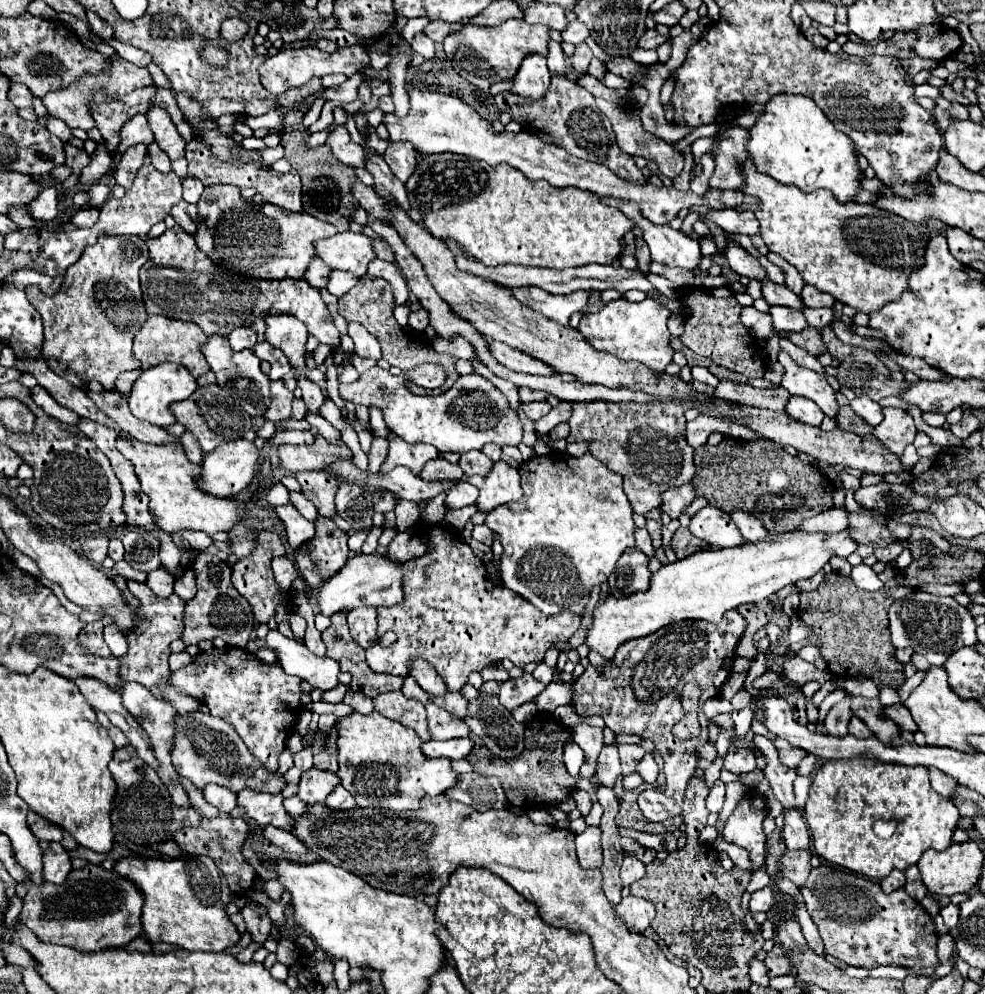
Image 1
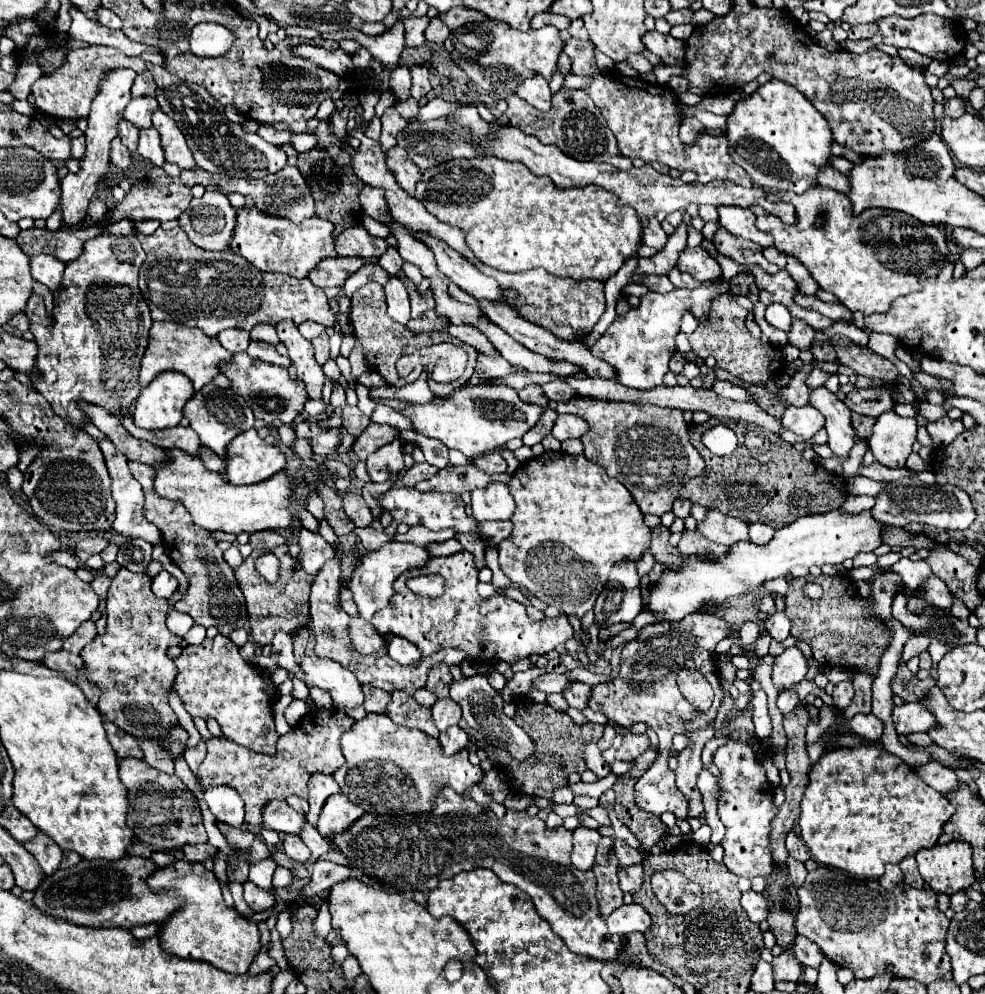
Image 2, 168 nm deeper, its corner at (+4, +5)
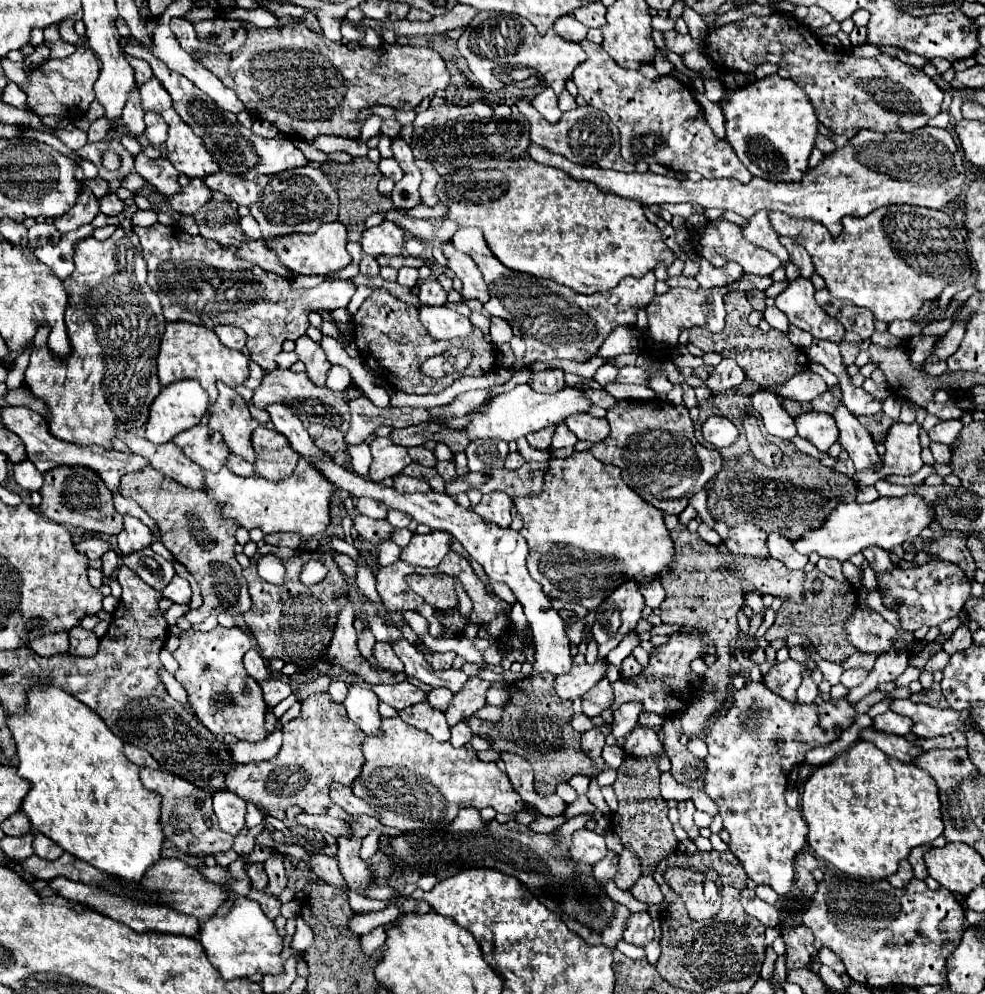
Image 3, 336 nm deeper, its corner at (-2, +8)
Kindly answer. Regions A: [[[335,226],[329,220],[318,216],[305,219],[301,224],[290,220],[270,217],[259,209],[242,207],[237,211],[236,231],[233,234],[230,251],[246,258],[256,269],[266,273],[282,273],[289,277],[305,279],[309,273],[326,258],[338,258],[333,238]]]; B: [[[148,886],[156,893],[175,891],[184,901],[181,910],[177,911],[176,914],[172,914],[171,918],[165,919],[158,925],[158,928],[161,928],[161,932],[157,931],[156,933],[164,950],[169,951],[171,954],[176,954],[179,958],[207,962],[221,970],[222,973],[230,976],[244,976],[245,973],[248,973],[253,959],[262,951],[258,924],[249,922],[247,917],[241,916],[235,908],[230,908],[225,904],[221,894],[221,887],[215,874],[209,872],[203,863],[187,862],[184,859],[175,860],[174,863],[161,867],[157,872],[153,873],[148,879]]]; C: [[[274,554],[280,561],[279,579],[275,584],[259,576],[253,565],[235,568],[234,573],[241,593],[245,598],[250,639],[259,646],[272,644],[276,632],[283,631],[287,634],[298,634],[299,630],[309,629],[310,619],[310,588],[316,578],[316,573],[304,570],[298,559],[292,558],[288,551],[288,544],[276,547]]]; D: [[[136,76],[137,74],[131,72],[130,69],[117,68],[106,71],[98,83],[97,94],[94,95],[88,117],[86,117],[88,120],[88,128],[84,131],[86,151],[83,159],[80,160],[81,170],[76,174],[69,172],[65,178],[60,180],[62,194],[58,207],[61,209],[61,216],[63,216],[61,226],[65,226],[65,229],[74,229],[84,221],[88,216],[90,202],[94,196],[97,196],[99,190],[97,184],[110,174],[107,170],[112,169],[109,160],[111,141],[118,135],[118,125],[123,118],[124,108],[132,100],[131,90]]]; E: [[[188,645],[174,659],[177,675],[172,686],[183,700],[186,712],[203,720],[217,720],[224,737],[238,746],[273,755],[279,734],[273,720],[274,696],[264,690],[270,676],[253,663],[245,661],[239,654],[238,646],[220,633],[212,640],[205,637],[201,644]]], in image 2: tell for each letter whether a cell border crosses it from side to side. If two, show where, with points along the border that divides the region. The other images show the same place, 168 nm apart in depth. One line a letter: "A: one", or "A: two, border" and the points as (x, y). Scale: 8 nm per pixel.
A: one
B: one
C: one
D: one
E: one

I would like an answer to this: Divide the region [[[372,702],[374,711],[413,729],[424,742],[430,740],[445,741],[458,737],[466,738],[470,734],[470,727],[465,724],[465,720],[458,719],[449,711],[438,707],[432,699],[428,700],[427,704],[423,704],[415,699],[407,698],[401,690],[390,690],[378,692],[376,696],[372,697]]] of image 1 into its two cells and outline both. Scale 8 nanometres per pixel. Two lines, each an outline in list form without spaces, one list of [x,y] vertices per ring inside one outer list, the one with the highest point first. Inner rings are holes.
[[[401,690],[378,692],[372,697],[372,702],[374,711],[413,729],[422,741],[430,741],[426,709],[423,703],[407,698]]]
[[[432,699],[424,704],[430,740],[445,741],[447,739],[466,738],[470,727],[465,720],[454,717],[449,711],[435,705]]]

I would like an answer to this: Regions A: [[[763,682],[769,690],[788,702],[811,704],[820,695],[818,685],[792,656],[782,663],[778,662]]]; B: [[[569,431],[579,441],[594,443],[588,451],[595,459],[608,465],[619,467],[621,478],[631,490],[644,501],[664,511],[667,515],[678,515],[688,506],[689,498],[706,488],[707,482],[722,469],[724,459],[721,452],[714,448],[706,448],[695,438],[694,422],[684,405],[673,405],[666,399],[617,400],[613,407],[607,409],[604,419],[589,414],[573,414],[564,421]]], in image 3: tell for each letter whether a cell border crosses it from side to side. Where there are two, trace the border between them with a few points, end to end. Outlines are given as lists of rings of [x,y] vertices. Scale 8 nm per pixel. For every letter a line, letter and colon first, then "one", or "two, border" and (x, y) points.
A: two, border (806, 672), (795, 691), (796, 701)
B: two, border (604, 418), (608, 424), (608, 433), (595, 444)

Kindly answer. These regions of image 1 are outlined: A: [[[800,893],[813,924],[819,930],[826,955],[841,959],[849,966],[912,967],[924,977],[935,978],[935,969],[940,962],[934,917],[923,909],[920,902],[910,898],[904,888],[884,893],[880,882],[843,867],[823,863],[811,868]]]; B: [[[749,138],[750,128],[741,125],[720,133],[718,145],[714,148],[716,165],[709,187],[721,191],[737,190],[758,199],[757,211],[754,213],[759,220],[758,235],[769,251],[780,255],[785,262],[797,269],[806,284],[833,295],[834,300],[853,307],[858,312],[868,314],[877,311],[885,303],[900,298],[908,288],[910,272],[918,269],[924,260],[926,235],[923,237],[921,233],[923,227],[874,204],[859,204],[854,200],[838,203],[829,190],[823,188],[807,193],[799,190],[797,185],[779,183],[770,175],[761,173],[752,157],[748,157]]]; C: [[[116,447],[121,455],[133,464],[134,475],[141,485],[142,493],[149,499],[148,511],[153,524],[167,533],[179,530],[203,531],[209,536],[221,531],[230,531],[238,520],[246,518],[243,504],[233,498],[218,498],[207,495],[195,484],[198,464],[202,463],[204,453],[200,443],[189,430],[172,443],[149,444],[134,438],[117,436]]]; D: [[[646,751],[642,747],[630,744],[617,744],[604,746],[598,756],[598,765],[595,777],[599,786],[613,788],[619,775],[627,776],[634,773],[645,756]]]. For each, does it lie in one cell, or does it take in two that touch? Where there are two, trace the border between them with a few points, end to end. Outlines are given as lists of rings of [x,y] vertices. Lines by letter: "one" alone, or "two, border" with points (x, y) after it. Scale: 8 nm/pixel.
A: one
B: two, border (748, 158), (738, 166), (743, 182), (736, 189)
C: two, border (177, 439), (182, 446), (184, 454), (197, 464)
D: two, border (616, 745), (619, 768), (622, 774)

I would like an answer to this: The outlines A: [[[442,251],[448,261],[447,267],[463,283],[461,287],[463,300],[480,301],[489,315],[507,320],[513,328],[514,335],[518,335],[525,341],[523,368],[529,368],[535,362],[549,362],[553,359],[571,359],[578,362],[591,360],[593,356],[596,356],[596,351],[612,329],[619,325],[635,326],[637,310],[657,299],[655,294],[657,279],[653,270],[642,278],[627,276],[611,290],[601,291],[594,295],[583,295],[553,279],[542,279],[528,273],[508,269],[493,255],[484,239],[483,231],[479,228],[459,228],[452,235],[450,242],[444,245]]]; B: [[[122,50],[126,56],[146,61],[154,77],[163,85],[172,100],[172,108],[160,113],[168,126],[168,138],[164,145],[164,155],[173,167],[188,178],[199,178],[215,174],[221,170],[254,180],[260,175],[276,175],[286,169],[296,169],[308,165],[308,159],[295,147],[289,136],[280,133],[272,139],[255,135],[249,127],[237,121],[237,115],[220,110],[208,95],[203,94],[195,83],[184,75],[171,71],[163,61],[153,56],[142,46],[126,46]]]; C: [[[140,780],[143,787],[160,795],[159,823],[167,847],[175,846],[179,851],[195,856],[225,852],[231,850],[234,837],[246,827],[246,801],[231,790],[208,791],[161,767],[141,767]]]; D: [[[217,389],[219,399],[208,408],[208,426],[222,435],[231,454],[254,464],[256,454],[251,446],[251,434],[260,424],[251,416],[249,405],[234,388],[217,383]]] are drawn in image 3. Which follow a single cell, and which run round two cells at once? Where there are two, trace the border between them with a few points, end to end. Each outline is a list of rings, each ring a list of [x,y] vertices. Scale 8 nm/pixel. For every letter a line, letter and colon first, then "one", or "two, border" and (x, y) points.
A: two, border (449, 242), (464, 252), (480, 272), (489, 295), (483, 304)
B: two, border (172, 107), (201, 140), (220, 169)
C: two, border (211, 791), (209, 794), (211, 810), (215, 815), (218, 826), (233, 837)
D: one

